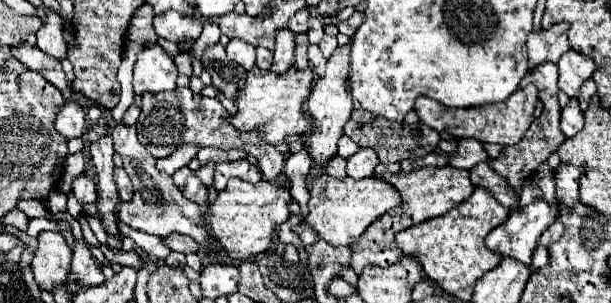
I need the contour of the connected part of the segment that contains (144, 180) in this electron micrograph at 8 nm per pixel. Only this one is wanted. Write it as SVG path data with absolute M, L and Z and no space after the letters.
M95 124L91 126L87 138L89 142L95 142L95 138L101 138L103 134L109 134L113 138L113 146L115 152L123 158L123 168L129 174L133 188L135 188L135 196L131 202L121 202L119 204L119 218L129 224L135 230L141 230L145 234L153 234L153 236L167 236L171 232L179 232L185 236L191 236L197 244L201 244L207 254L213 252L213 242L209 238L207 226L205 226L205 218L203 212L197 204L193 204L191 200L187 200L185 196L181 196L179 188L173 184L173 178L161 170L155 168L157 158L153 158L137 140L137 130L135 126L125 126L125 124L115 124L115 126L101 126Z

